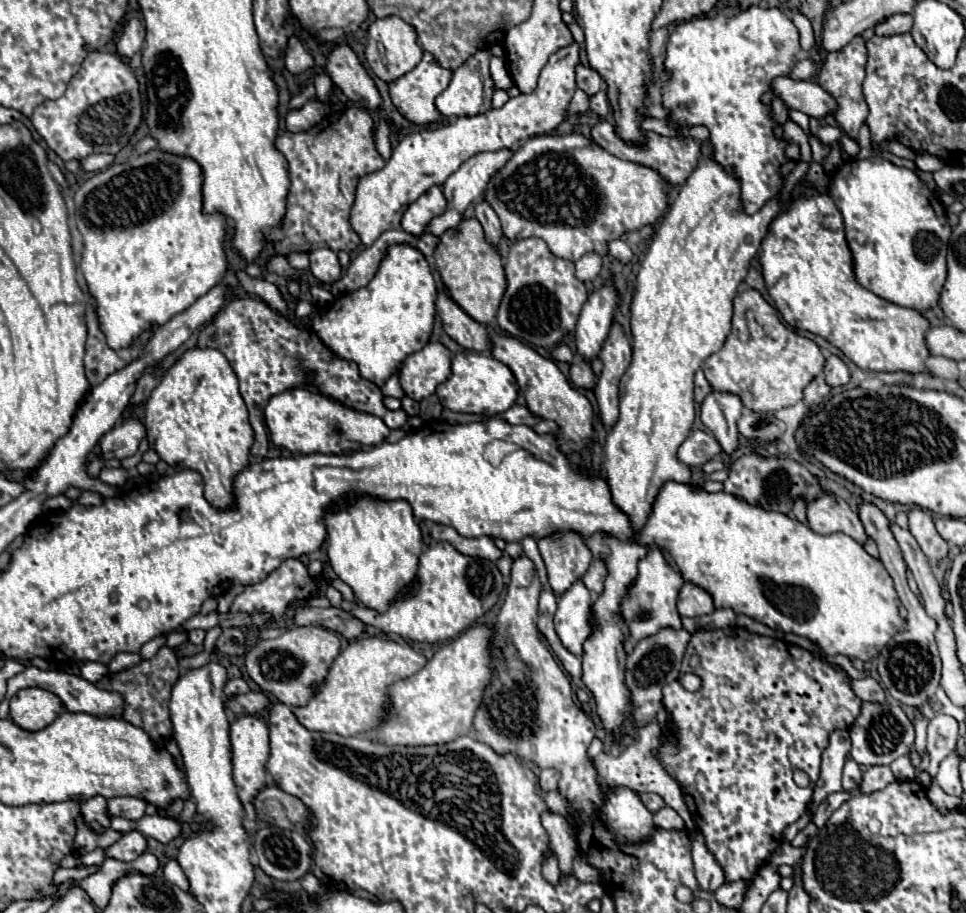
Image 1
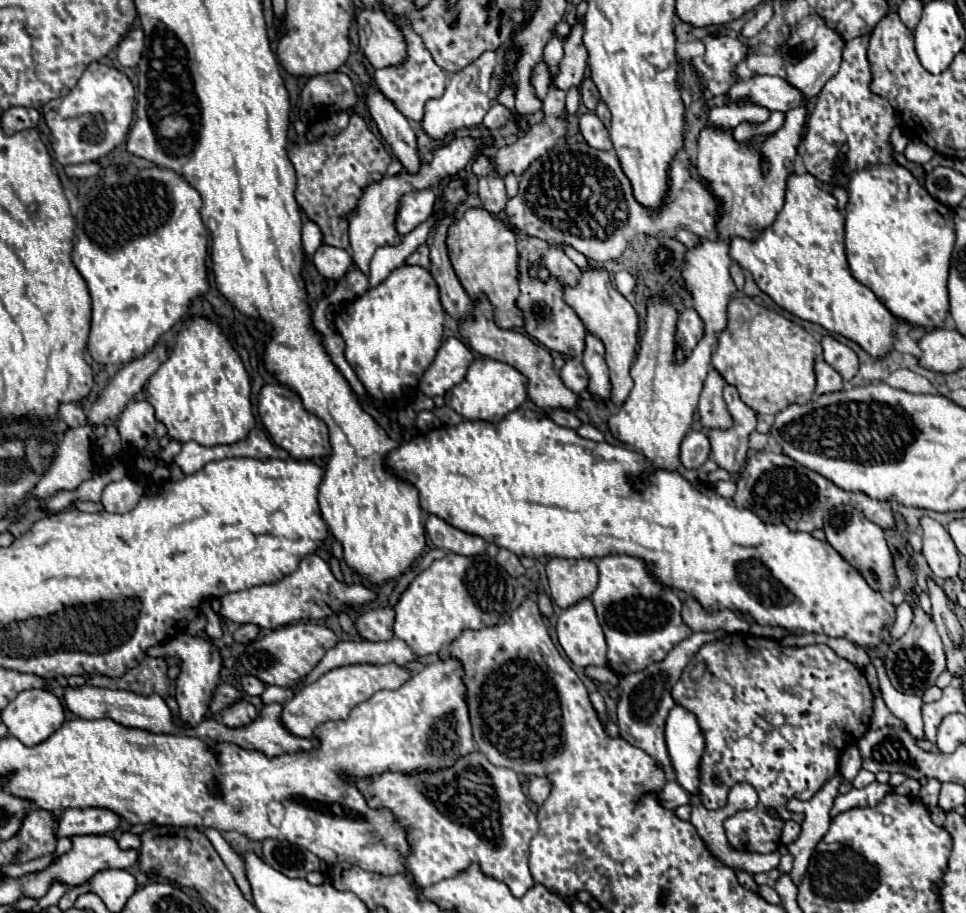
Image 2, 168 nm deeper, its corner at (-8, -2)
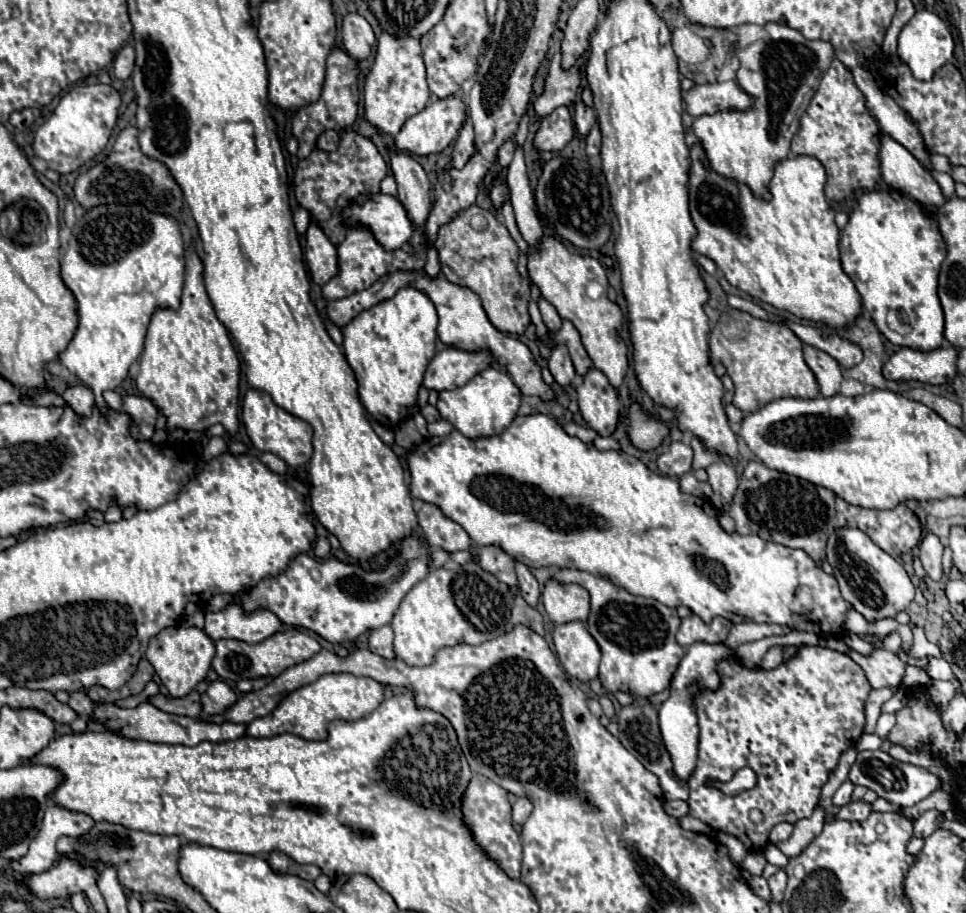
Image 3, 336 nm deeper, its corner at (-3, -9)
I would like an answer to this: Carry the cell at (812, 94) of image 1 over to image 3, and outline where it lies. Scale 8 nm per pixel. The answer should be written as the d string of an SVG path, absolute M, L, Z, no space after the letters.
M735 81L695 85L683 95L683 101L691 117L699 117L705 113L713 115L723 109L745 111L753 105L753 99L747 93L743 93Z

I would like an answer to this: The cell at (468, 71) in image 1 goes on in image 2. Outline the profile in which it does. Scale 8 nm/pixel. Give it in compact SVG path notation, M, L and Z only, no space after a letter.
M476 64L466 66L464 70L450 76L450 80L446 84L446 92L444 92L442 98L430 100L426 104L426 114L424 114L424 120L422 120L422 128L426 130L428 136L444 138L446 134L450 134L454 130L482 124L482 118L484 118L484 114L488 112L490 106L488 106L488 98L478 88L478 76L480 76L480 70L478 70Z

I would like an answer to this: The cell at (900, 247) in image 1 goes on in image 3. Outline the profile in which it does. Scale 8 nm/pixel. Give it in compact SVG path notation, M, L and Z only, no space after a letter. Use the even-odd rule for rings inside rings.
M871 191L859 197L855 211L849 215L847 227L841 231L839 241L841 261L845 273L853 279L863 307L869 311L875 327L893 343L911 349L937 349L943 345L943 309L937 297L937 275L939 267L945 259L947 247L939 233L939 225L935 217L927 215L919 203L907 203L907 197L901 195L901 203L897 201L895 191ZM890 310L898 311L900 320L913 327L909 335L899 335L887 327L887 315Z

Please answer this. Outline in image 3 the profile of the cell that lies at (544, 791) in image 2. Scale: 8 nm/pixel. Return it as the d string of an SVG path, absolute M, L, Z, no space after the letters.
M519 797L515 803L513 803L513 813L511 813L511 819L515 825L523 825L531 813L533 805L527 797Z

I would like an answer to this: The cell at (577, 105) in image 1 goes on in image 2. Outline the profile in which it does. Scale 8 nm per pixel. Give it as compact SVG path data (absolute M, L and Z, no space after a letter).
M586 78L586 80L580 84L580 98L582 98L582 104L584 104L590 112L594 112L600 96L598 96L598 88L594 86L594 82L592 82L590 78Z

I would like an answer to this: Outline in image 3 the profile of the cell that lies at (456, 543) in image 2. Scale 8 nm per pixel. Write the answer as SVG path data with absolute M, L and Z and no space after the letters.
M423 503L423 507L417 513L417 521L419 521L419 525L423 529L423 537L427 539L429 545L441 547L449 553L469 549L469 545L471 545L467 531L459 523L445 517L443 511L433 503Z

